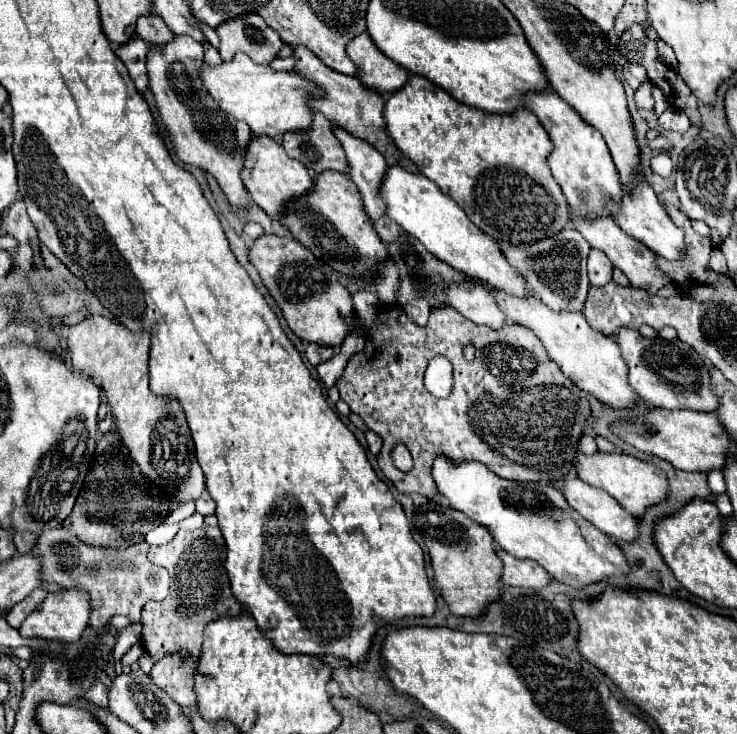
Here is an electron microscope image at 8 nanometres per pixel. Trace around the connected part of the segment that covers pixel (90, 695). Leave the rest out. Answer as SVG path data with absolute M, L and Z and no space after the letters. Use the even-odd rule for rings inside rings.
M103 683L93 685L87 693L85 693L85 701L91 705L97 705L101 709L107 709L107 687Z

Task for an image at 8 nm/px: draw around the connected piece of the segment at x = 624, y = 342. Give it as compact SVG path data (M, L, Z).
M623 329L619 333L617 345L623 351L623 357L629 365L629 381L631 387L651 405L663 407L663 409L693 409L693 411L705 411L713 413L719 407L719 397L713 391L711 385L711 363L701 357L695 349L691 349L687 343L673 339L645 339L639 331Z

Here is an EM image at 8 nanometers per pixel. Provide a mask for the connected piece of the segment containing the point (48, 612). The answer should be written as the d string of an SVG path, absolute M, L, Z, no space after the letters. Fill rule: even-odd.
M73 587L73 589L61 589L59 593L49 593L43 603L31 613L19 631L23 631L25 637L43 637L51 641L79 641L81 633L85 631L89 623L91 613L91 597L85 589Z

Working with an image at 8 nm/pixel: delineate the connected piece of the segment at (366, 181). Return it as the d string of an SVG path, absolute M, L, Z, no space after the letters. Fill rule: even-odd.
M333 127L335 135L339 137L349 163L349 179L359 187L365 203L365 213L377 221L385 215L385 203L379 199L379 185L383 183L383 177L387 173L387 163L383 155L367 145L365 141L359 141L351 137L349 133L343 133L343 129Z

